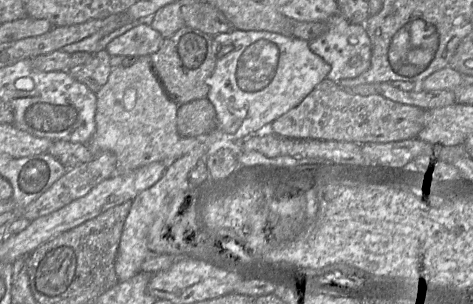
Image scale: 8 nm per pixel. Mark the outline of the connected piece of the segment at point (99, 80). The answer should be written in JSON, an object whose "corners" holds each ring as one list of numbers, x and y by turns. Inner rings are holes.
{"corners":[[101,50,94,53,88,63,76,66,68,72,96,94,106,84,111,70,110,55,106,50]]}

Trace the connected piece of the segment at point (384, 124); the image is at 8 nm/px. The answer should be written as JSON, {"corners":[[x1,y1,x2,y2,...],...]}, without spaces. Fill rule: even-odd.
{"corners":[[326,78,300,104,277,118,269,131,290,139,335,140,362,145,417,138,424,123,425,110,420,107,398,103,380,94,351,94]]}

